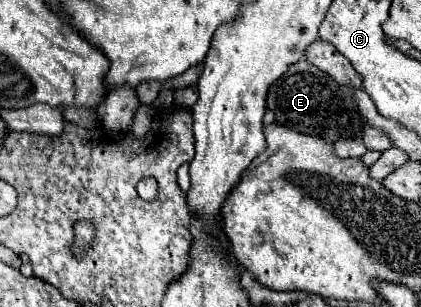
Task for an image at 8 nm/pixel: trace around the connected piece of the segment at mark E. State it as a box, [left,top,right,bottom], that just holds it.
[266,60,364,142]

